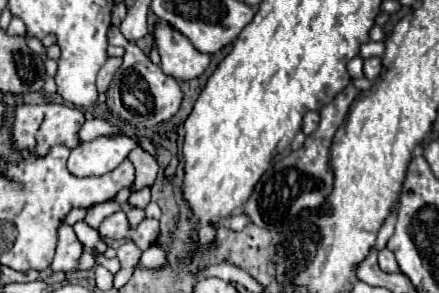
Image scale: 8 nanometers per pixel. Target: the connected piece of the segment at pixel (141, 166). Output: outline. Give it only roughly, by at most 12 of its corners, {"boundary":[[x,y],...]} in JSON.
{"boundary":[[136,147],[128,159],[136,167],[134,191],[154,183],[154,157]]}

